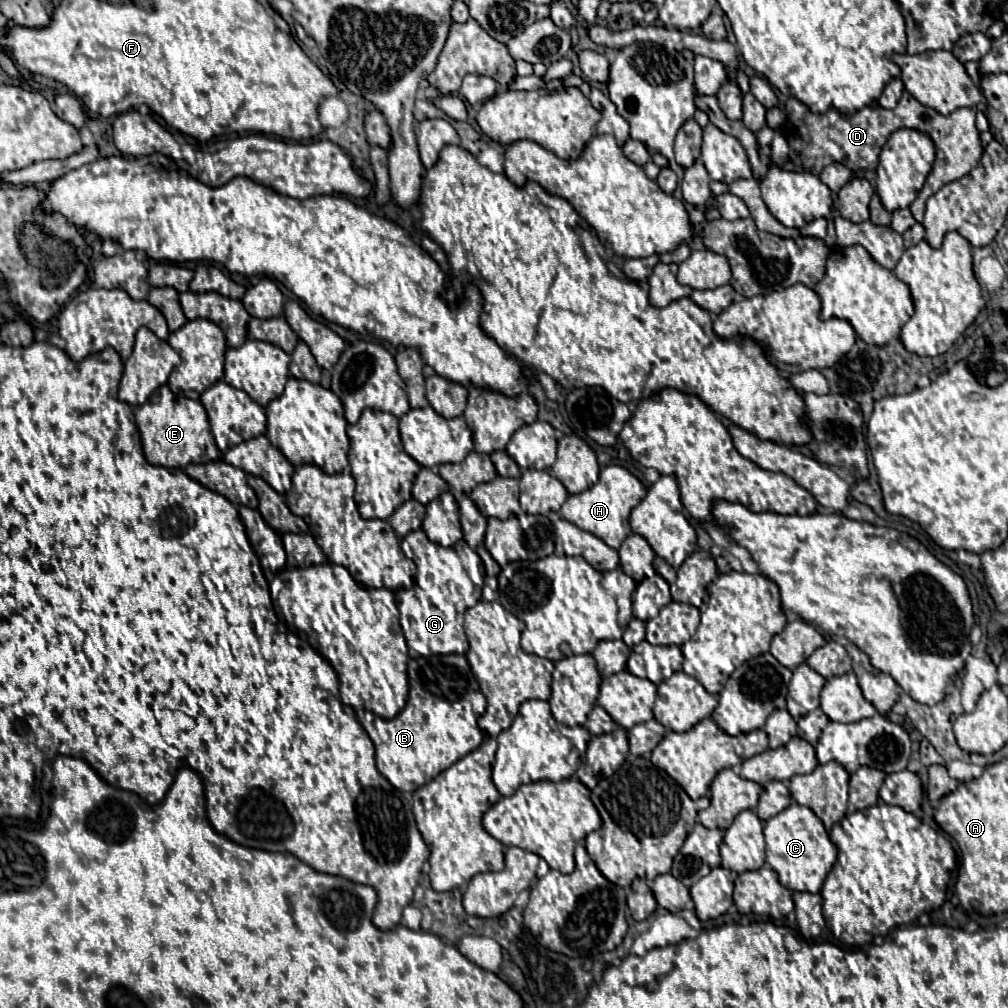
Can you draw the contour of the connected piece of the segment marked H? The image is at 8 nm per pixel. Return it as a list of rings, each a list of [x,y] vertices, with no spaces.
[[[612,464],[612,466],[606,466],[600,470],[598,484],[594,484],[592,488],[584,490],[580,494],[568,496],[568,500],[560,508],[560,514],[568,522],[576,524],[578,528],[604,540],[610,548],[620,548],[622,540],[632,532],[628,516],[630,516],[632,508],[642,502],[644,496],[646,496],[644,484],[634,474],[630,474],[624,466]]]

